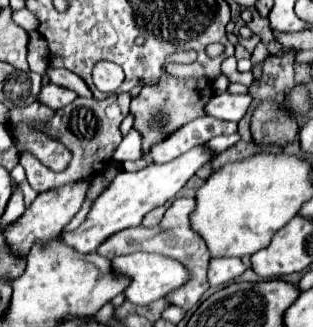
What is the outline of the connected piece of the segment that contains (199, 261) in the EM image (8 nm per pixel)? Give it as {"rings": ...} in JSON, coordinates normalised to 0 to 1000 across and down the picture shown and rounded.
{"rings":[[[562,606],[550,618],[550,630],[530,642],[524,667],[511,685],[486,691],[486,697],[466,697],[466,691],[435,691],[435,697],[403,697],[396,709],[377,709],[371,722],[351,722],[345,734],[332,734],[332,746],[319,746],[319,758],[307,765],[319,783],[332,789],[364,789],[364,783],[390,783],[390,777],[428,777],[428,771],[486,771],[486,777],[518,777],[518,783],[537,783],[537,789],[556,789],[569,795],[575,807],[594,813],[607,850],[594,869],[581,869],[575,881],[537,893],[524,911],[556,930],[556,936],[575,936],[581,948],[607,948],[620,942],[645,899],[665,887],[665,850],[658,850],[658,826],[665,826],[665,758],[652,746],[652,734],[613,709],[607,697],[607,679],[601,679],[601,661],[607,648],[620,642],[620,612],[613,606]]]}

